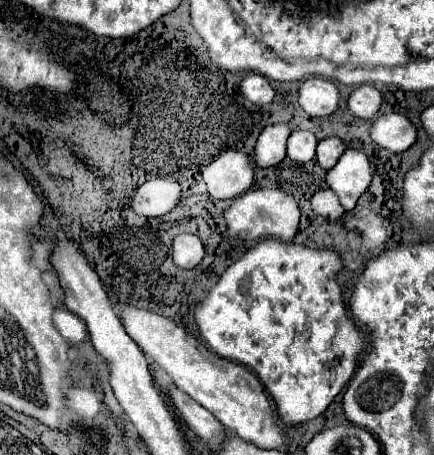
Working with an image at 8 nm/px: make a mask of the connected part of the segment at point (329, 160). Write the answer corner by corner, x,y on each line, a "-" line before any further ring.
327,137
327,139
319,141
315,159
323,169
331,169
331,167
335,167
335,163
343,155
343,151
345,151
345,145
339,137

